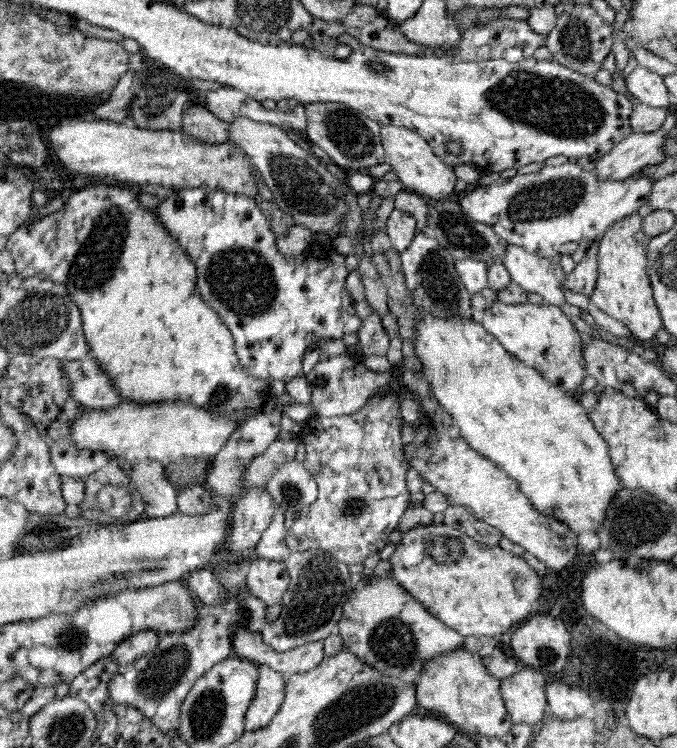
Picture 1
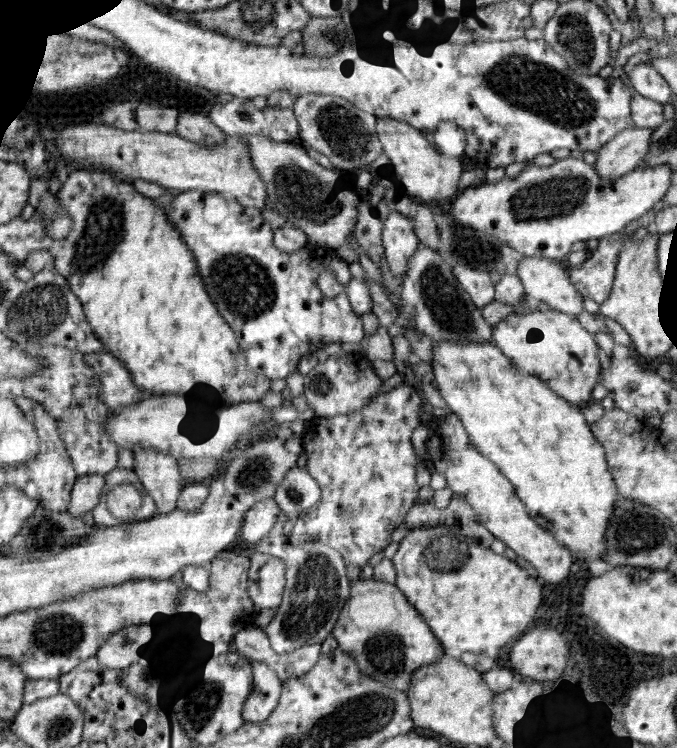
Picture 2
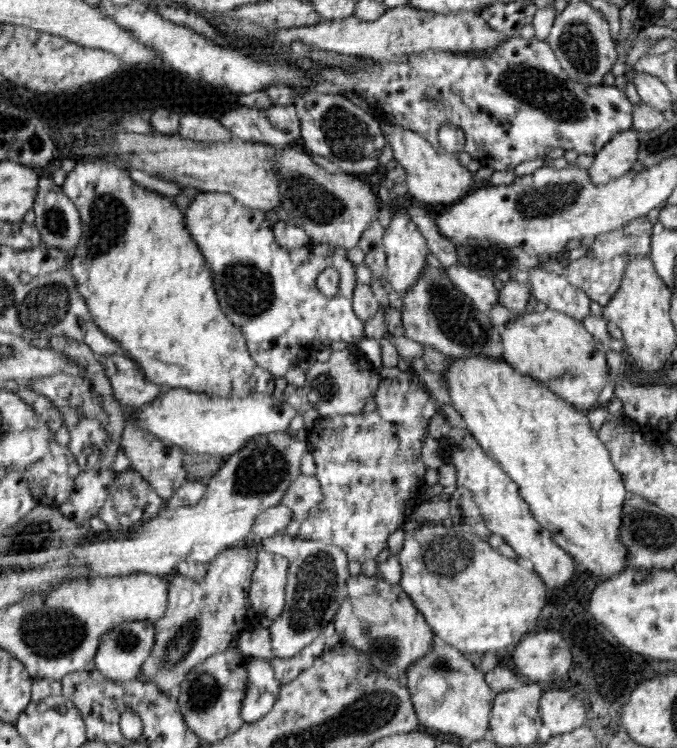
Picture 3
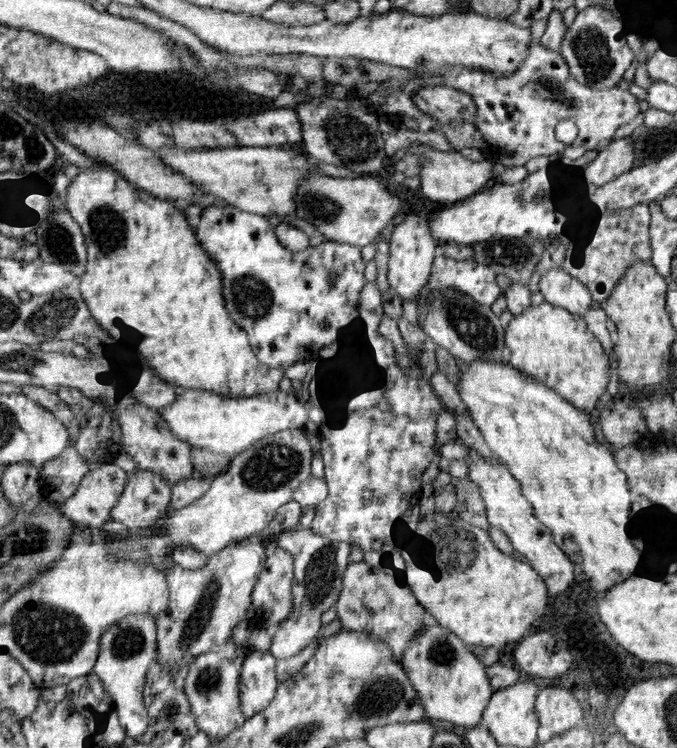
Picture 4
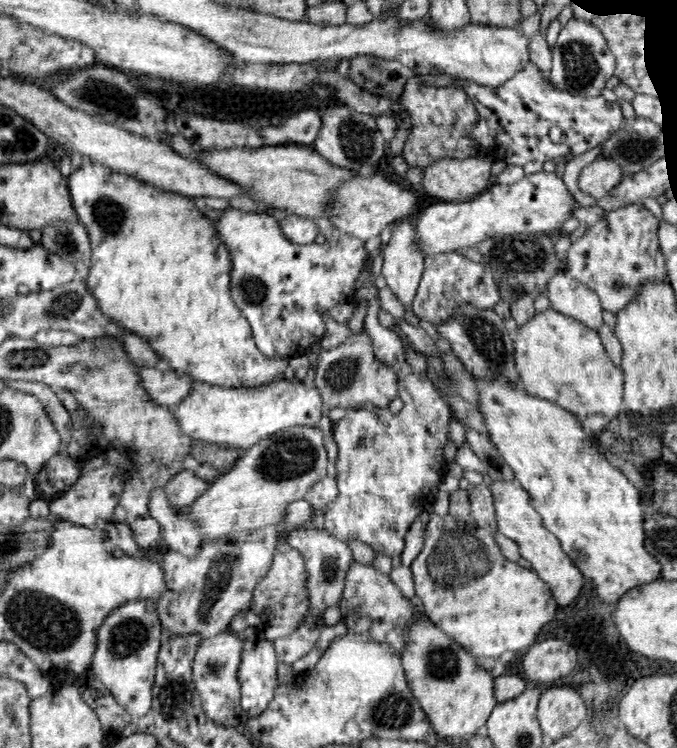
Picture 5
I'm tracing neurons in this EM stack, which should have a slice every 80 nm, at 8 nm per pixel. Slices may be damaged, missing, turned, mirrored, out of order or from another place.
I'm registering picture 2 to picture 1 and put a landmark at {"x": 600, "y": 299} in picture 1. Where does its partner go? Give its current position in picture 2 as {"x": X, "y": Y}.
{"x": 613, "y": 303}

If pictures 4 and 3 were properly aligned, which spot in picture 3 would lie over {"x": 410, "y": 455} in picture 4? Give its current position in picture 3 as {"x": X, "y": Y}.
{"x": 410, "y": 461}

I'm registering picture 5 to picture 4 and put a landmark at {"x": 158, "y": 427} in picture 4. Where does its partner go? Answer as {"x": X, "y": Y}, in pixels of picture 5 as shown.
{"x": 155, "y": 427}

